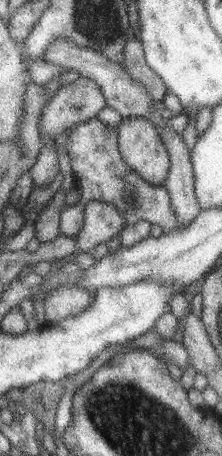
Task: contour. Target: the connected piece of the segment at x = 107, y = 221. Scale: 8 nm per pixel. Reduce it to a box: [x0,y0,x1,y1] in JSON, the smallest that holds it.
[74,201,123,253]

